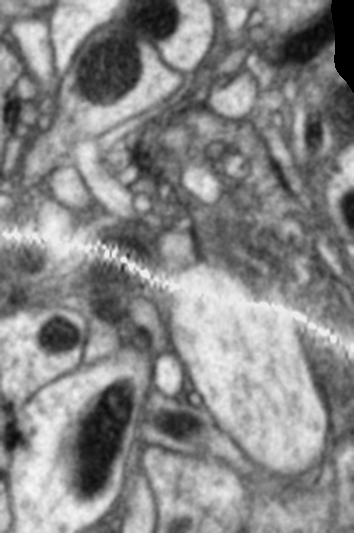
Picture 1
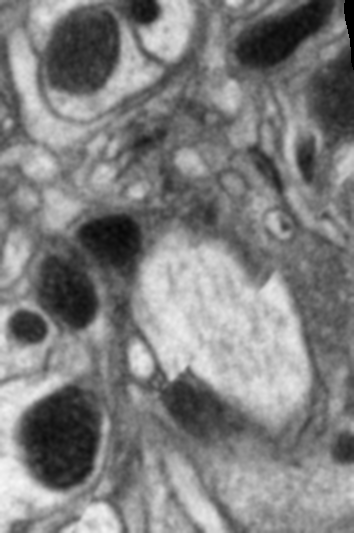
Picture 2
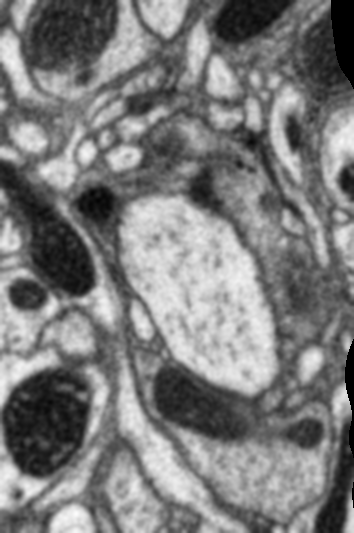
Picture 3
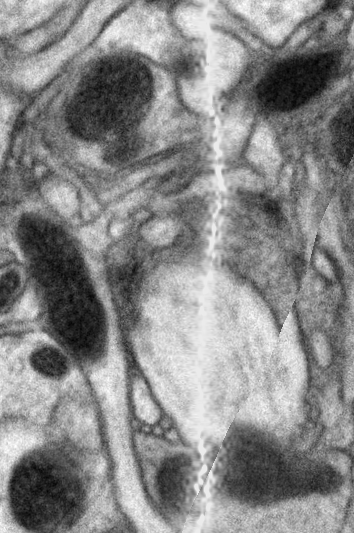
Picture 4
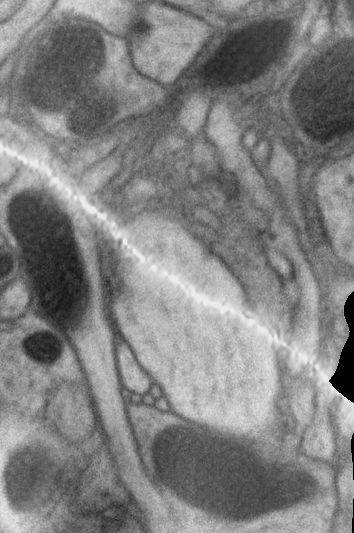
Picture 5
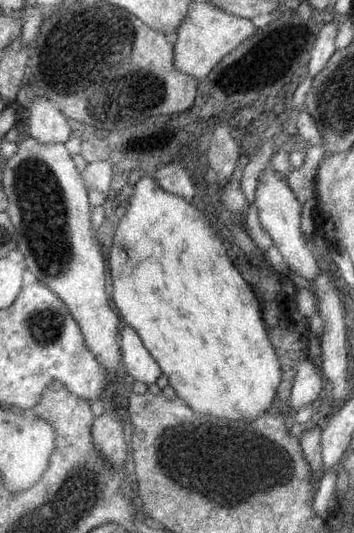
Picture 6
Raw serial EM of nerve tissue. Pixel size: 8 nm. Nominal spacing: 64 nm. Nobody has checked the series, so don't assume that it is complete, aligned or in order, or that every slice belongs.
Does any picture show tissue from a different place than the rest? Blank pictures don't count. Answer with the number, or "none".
none

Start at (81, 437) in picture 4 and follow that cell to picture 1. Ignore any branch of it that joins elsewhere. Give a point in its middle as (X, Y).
(101, 338)

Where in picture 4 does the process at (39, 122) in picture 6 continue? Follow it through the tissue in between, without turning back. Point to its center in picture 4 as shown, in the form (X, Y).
(62, 196)

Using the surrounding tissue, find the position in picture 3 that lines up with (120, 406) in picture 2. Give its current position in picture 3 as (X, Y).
(123, 372)

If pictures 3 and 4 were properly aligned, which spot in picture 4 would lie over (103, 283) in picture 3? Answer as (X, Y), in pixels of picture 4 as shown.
(114, 361)

